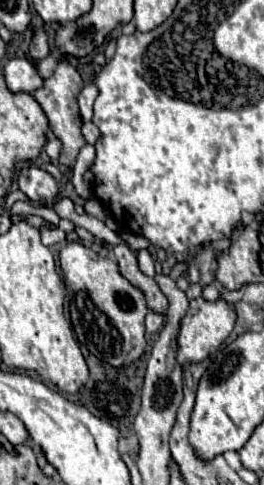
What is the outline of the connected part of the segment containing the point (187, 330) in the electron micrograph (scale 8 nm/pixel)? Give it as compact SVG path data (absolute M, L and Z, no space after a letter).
M196 297L190 301L190 307L180 323L180 333L178 333L178 361L182 365L204 361L210 351L216 351L222 341L230 335L236 323L236 311L234 307L224 301L224 297L218 297L216 301L206 301L202 297Z

